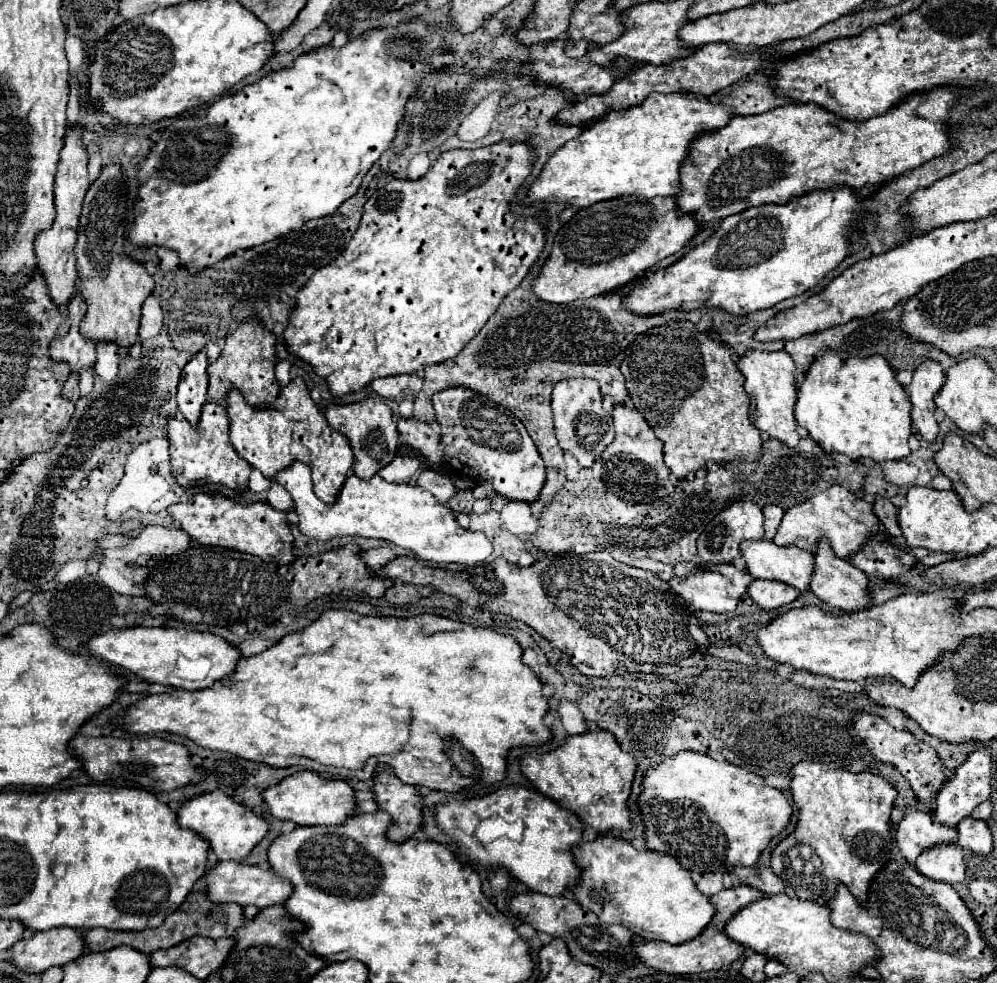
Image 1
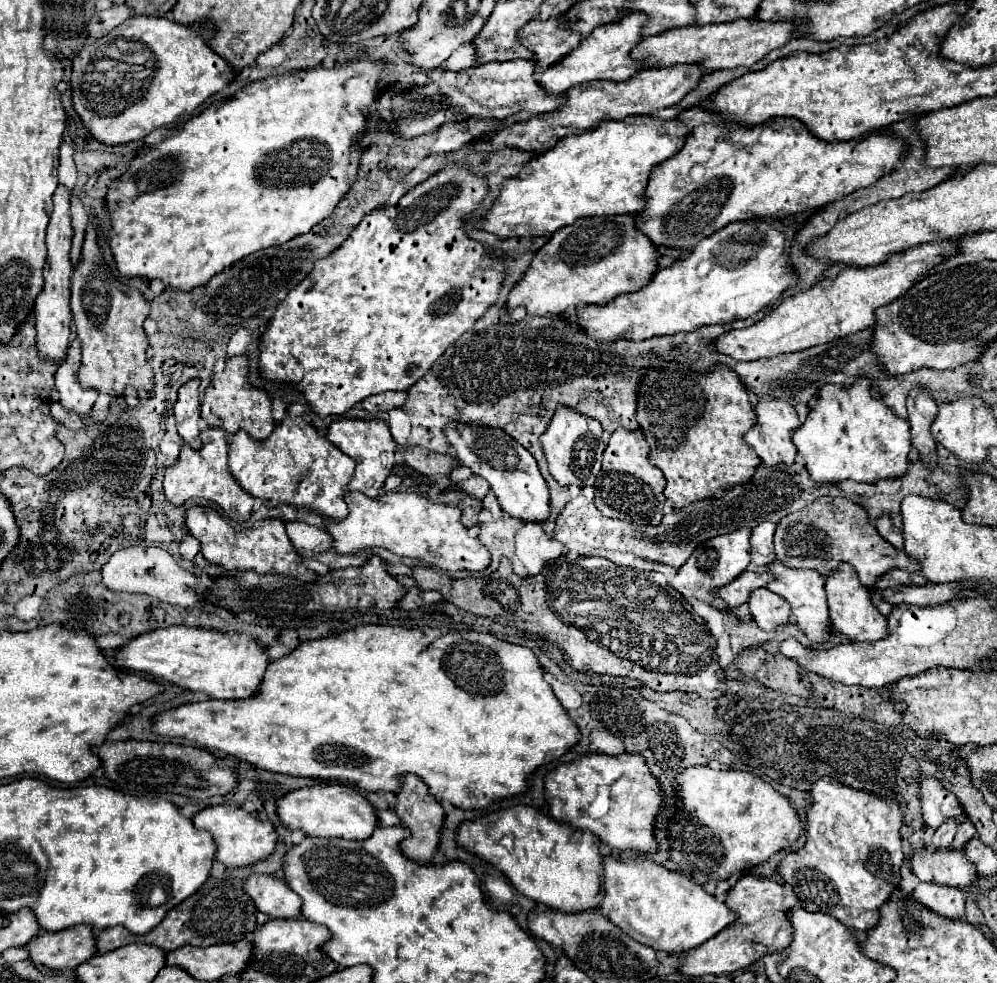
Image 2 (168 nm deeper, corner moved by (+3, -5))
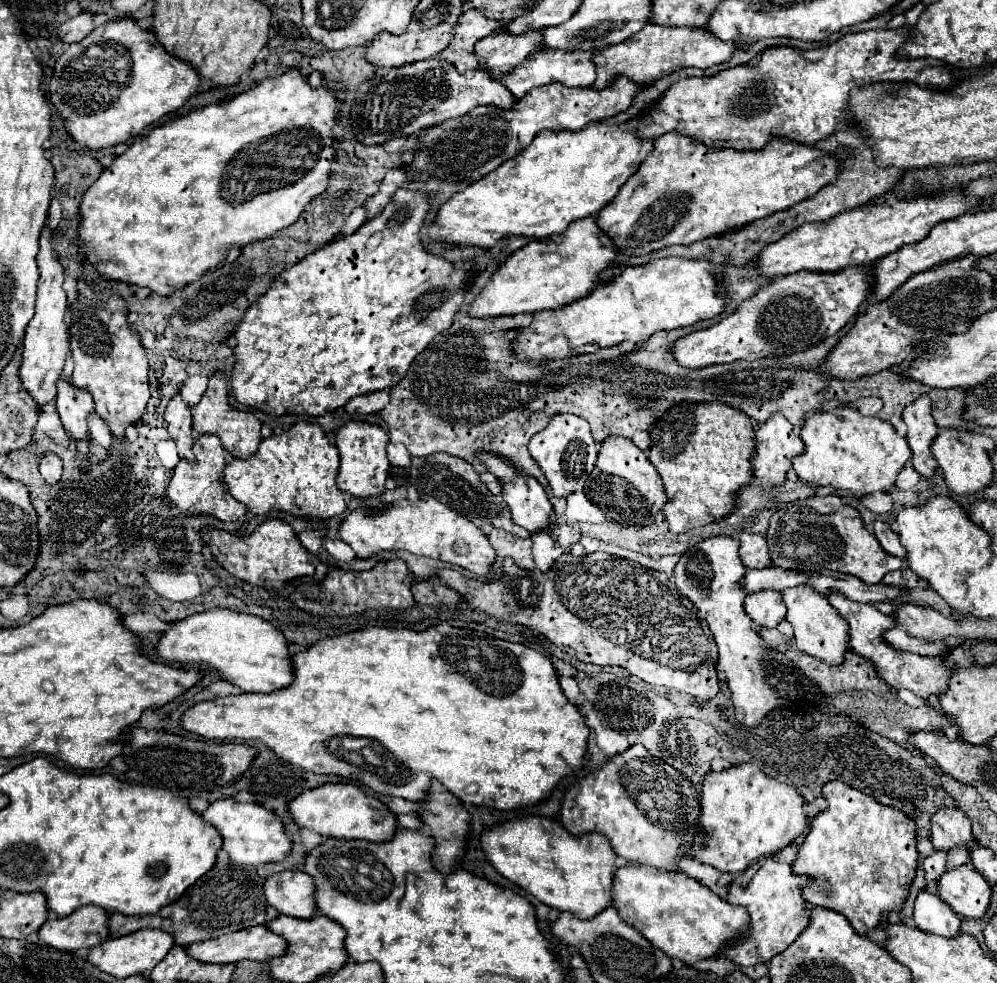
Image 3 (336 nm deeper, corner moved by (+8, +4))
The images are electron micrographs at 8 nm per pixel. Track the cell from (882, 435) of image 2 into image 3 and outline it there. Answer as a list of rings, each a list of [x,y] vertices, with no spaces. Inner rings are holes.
[[[847,405],[807,417],[801,429],[801,441],[805,443],[805,451],[793,459],[799,479],[805,483],[833,485],[839,491],[851,491],[855,497],[889,491],[903,465],[911,459],[907,439],[891,423],[879,417],[865,417]]]

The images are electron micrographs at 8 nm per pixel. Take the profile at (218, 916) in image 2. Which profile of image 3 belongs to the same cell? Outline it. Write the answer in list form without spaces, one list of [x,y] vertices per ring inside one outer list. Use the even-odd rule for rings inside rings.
[[[215,863],[211,871],[207,871],[199,881],[195,881],[175,903],[165,905],[155,915],[145,917],[125,917],[119,913],[109,915],[109,935],[121,935],[139,931],[139,929],[163,929],[173,935],[175,943],[187,947],[191,943],[199,943],[205,939],[215,939],[225,933],[241,931],[253,925],[265,923],[267,901],[263,895],[263,877],[251,871],[251,867],[241,867],[233,863]]]

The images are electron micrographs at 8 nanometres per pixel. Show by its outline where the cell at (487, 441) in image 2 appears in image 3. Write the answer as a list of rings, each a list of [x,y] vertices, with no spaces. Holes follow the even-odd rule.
[[[477,453],[477,457],[479,457],[479,461],[481,461],[493,475],[497,475],[497,479],[499,479],[499,483],[501,483],[501,489],[503,489],[503,499],[505,499],[505,503],[509,505],[511,517],[513,517],[513,521],[515,521],[517,525],[525,527],[529,533],[533,533],[533,531],[537,531],[537,529],[545,529],[545,527],[551,525],[549,517],[551,517],[551,513],[553,513],[553,511],[551,511],[553,507],[551,507],[551,503],[549,503],[549,499],[547,499],[545,489],[541,487],[541,483],[539,483],[535,477],[521,473],[507,457],[499,457],[499,455],[493,455],[493,453]]]

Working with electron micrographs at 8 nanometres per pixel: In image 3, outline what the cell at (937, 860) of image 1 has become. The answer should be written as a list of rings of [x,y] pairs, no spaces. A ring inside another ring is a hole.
[[[929,889],[919,891],[915,899],[913,919],[915,927],[943,937],[955,937],[959,933],[959,923],[961,923],[957,913],[953,913],[953,909],[945,905],[945,901],[939,895],[931,893]]]

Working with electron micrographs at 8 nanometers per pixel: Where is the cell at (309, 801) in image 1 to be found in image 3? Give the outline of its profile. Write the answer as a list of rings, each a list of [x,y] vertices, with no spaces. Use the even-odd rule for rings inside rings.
[[[325,783],[317,789],[309,789],[289,803],[289,813],[299,827],[309,827],[325,837],[387,841],[397,831],[395,815],[387,809],[387,805],[365,795],[353,783]]]

